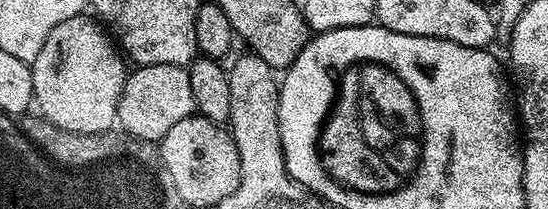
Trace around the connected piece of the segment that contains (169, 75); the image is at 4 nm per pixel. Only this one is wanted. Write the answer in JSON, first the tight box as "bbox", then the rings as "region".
{"bbox":[117,64,195,144],"region":[[[152,64],[138,66],[127,73],[118,105],[117,125],[121,133],[158,144],[164,136],[168,136],[168,132],[178,121],[192,113],[195,113],[192,80],[187,67]]]}

